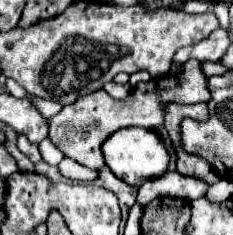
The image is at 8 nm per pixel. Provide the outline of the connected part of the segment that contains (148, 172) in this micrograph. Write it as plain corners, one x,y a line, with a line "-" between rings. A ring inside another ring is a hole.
125,127
115,131
105,143
103,143
103,155
107,167
125,183
139,189
145,181
161,177
169,167
169,151
165,149
161,137
155,131
141,129
141,127

